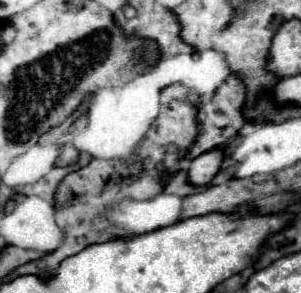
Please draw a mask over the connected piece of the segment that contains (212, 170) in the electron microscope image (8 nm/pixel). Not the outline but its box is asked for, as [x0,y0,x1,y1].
[188,149,224,185]

